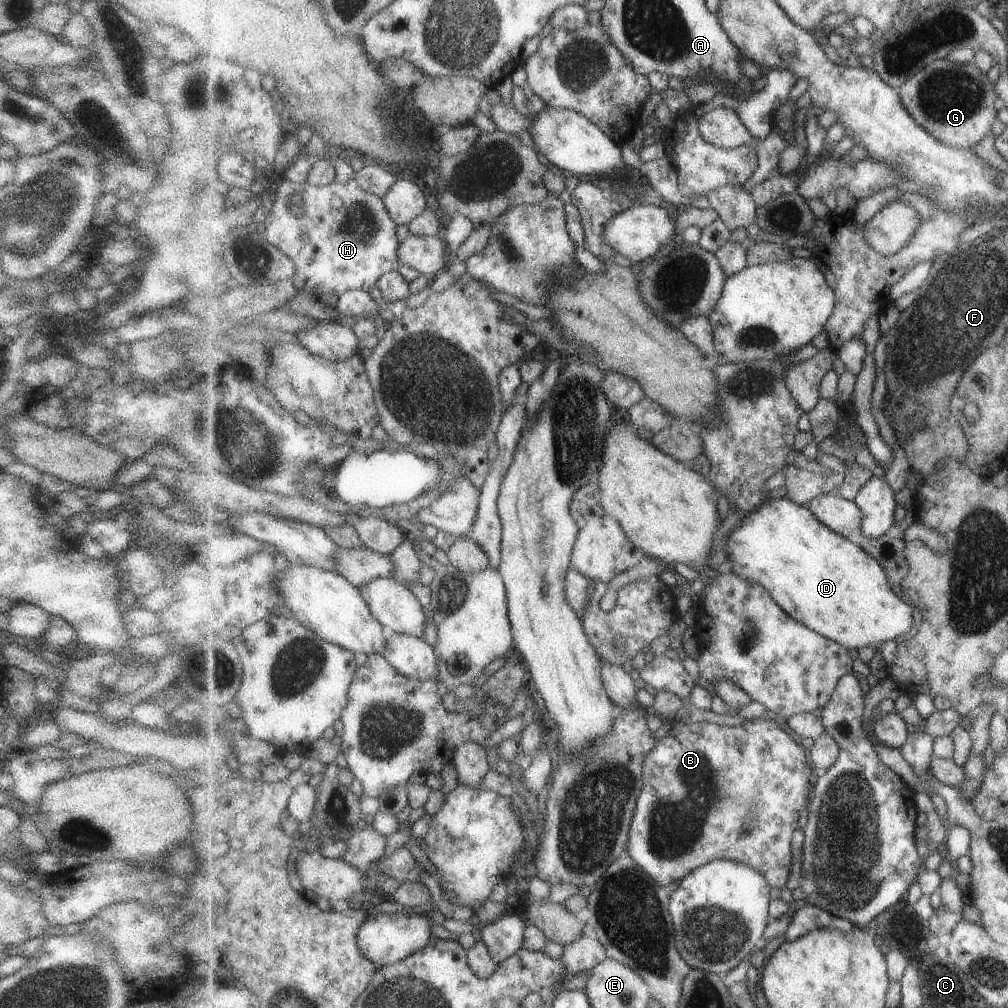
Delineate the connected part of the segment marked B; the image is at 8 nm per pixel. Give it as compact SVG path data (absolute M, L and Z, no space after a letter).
M765 718L747 720L740 725L727 726L701 721L683 725L675 723L671 732L663 737L657 747L646 755L643 767L644 787L639 795L638 807L635 809L634 823L631 825L630 847L625 854L632 858L641 868L651 875L661 886L667 887L673 882L679 882L690 875L691 872L710 863L715 859L733 859L740 863L751 865L763 876L773 888L783 888L790 879L794 862L793 838L801 822L803 810L810 804L810 796L815 784L815 770L809 761L809 750L803 747L781 720L770 721Z

